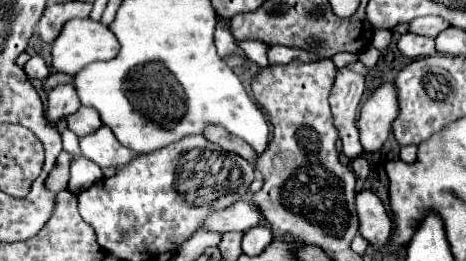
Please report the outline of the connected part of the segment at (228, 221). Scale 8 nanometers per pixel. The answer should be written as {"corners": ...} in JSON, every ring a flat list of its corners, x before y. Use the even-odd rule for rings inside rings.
{"corners":[[239,200,239,202,235,202,235,206,229,206,227,210,209,214,209,218,205,218,205,222,199,230,219,230,221,234,231,232,231,230,245,232,245,230,261,224,261,220,263,220,263,216,251,200]]}

